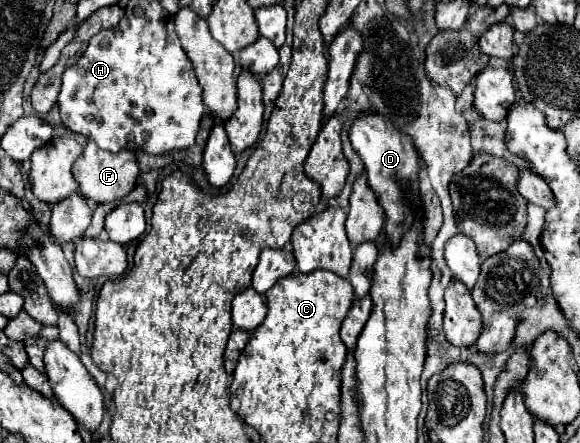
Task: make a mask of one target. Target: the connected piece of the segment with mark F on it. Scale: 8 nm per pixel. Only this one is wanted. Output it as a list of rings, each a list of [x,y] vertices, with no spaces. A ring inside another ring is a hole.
[[[88,142],[84,148],[84,154],[76,160],[72,174],[74,174],[74,180],[78,182],[78,192],[86,200],[94,200],[96,204],[108,204],[124,198],[136,186],[136,178],[140,170],[136,166],[134,152],[118,152],[116,156],[110,156],[110,152],[104,152],[96,148],[96,144]]]

